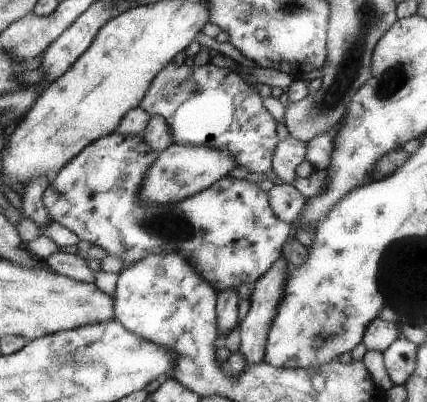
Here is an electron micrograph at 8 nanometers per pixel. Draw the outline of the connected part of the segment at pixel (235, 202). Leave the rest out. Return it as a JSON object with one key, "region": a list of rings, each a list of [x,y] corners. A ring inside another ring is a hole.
{"region":[[[114,132],[108,136],[103,136],[101,139],[94,141],[91,145],[88,145],[77,157],[74,157],[54,178],[51,180],[51,185],[48,185],[46,192],[44,193],[44,202],[49,215],[52,219],[61,225],[67,227],[74,232],[79,239],[83,241],[90,241],[91,243],[98,245],[109,256],[119,257],[123,262],[123,271],[130,268],[133,264],[139,263],[142,259],[145,259],[151,254],[173,254],[179,252],[183,254],[187,259],[188,257],[195,257],[195,251],[201,247],[201,253],[199,253],[199,261],[195,261],[195,267],[201,271],[202,276],[210,281],[218,293],[225,290],[236,290],[241,287],[241,283],[245,283],[249,287],[253,287],[256,281],[269,271],[269,268],[278,261],[279,258],[284,255],[284,245],[289,241],[292,233],[292,225],[283,221],[273,209],[270,200],[270,193],[263,191],[257,182],[249,182],[243,178],[231,178],[225,177],[219,181],[216,181],[210,188],[204,189],[202,192],[196,193],[194,196],[174,204],[159,204],[159,205],[147,205],[140,204],[140,191],[151,166],[158,160],[160,152],[154,150],[149,142],[146,142],[141,135],[126,136],[119,132]]]}

